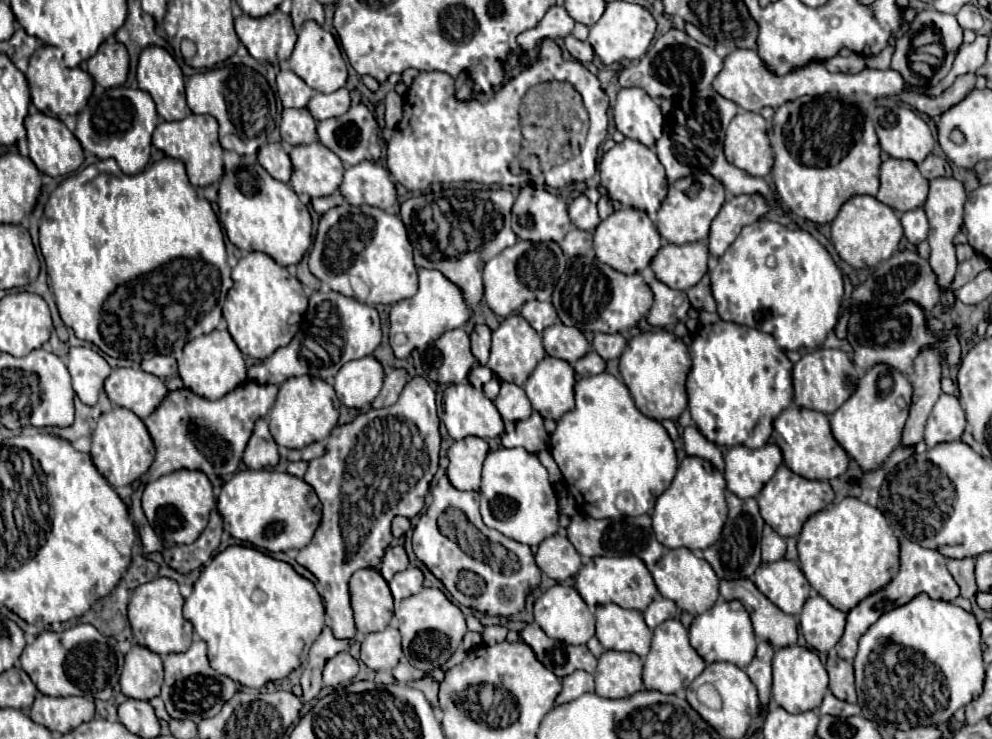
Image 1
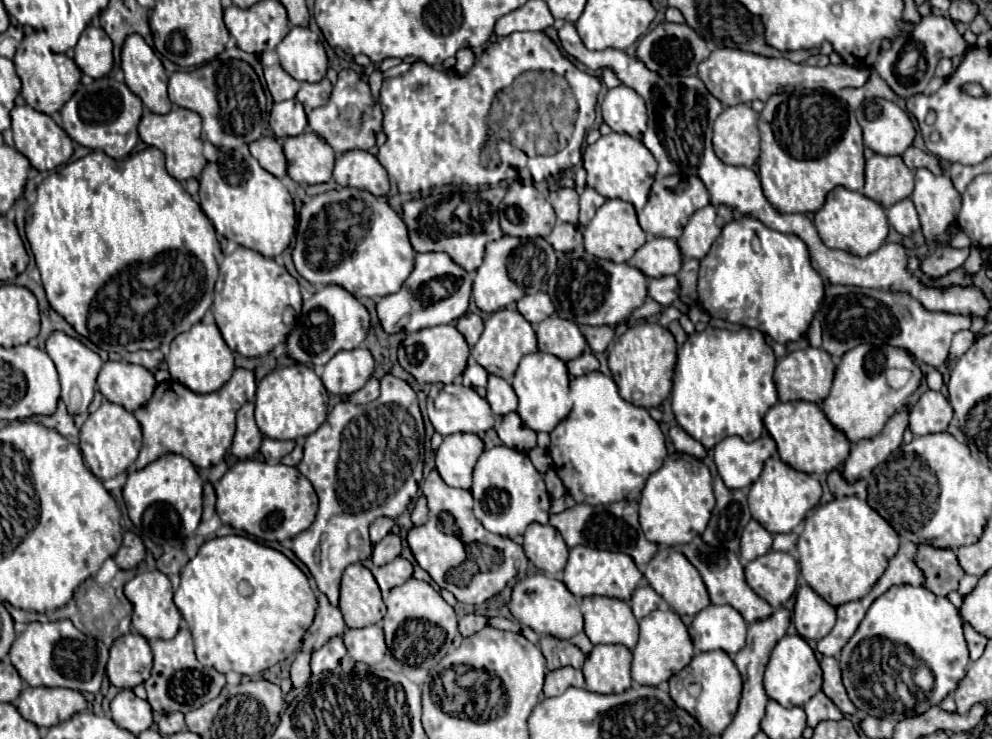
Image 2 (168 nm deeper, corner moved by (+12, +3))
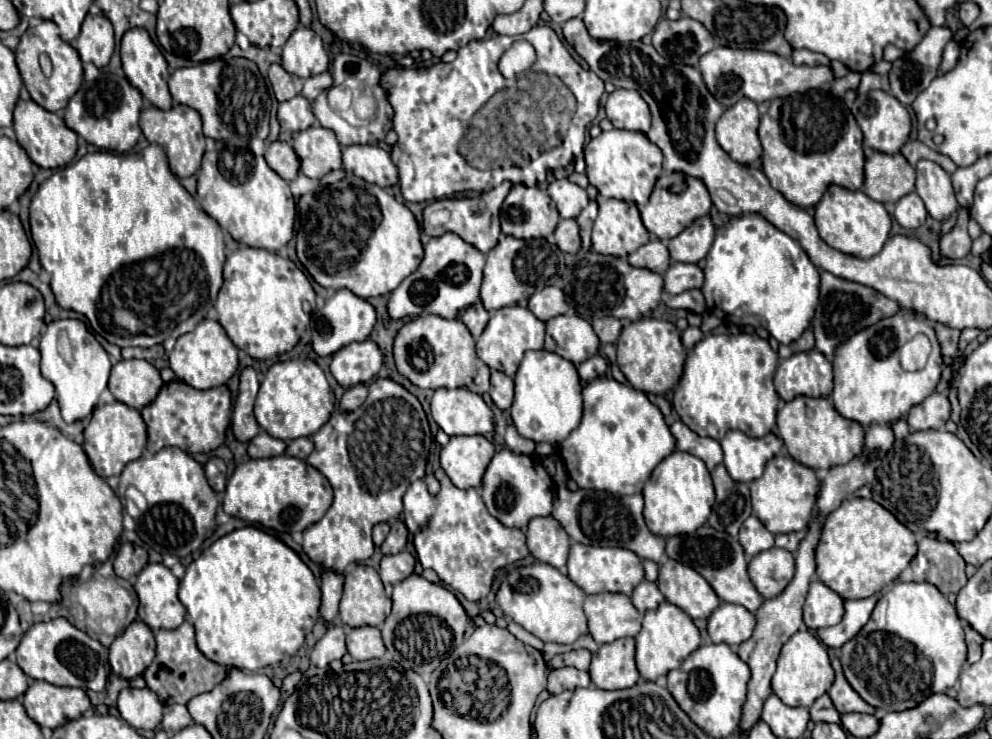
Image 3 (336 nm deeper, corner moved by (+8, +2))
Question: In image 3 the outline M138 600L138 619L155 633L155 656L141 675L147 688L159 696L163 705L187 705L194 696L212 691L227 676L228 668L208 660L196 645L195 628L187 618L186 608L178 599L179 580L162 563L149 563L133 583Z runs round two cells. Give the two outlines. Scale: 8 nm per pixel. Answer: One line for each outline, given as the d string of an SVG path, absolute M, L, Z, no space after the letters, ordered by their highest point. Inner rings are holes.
M146 564L136 577L133 587L138 598L138 619L148 624L153 632L178 628L187 618L186 608L178 599L179 580L164 564Z
M186 618L178 628L159 629L155 633L155 656L150 666L141 675L147 688L159 696L163 705L187 705L194 696L212 691L227 676L228 668L208 660L196 645L195 628Z

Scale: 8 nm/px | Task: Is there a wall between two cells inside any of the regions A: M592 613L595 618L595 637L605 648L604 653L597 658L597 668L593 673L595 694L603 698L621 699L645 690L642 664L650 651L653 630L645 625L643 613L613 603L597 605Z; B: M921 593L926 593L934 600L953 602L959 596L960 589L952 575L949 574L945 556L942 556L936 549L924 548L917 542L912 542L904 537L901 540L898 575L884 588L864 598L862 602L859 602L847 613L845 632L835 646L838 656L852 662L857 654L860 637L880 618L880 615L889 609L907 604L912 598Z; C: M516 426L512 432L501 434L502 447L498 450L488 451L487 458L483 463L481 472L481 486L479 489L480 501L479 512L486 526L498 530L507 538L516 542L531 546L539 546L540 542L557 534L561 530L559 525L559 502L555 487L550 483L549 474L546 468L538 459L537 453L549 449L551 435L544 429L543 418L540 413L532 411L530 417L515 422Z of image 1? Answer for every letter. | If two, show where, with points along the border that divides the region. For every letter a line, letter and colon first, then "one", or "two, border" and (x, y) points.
A: two, border (605, 649), (632, 651), (642, 659)
B: one
C: two, border (502, 447), (522, 448), (536, 454)

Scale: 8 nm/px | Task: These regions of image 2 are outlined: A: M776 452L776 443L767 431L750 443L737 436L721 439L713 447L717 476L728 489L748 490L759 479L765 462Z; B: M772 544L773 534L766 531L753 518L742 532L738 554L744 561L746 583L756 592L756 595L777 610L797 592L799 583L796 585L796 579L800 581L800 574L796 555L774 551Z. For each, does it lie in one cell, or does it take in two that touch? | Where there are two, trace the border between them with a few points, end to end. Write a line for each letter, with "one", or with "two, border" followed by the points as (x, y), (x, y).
A: one
B: two, border (771, 550), (757, 556), (744, 563)

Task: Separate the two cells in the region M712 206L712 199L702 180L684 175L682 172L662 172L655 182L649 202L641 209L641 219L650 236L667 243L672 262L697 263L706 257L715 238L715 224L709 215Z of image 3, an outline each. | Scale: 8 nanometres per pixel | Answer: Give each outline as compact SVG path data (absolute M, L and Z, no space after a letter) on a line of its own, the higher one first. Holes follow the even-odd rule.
M662 172L655 182L649 202L641 209L641 219L650 236L667 243L674 236L679 236L694 220L709 215L712 206L712 199L702 180L682 172Z
M710 215L694 220L679 236L668 240L672 262L697 263L708 254L715 238L715 224Z

